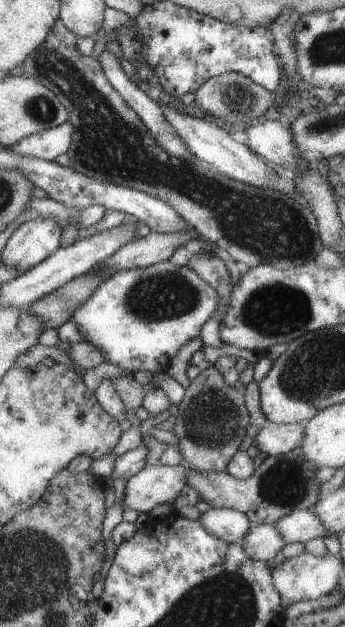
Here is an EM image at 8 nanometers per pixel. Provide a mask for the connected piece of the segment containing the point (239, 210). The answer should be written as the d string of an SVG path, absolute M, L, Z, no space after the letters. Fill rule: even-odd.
M57 22L47 31L45 40L31 52L21 64L23 75L45 86L55 94L57 100L68 112L68 120L73 124L71 142L66 150L68 167L75 172L97 178L117 186L127 187L142 192L168 204L185 224L193 227L207 241L213 242L219 252L226 257L246 264L249 268L260 264L269 264L273 268L288 271L292 266L307 264L319 254L323 248L318 233L317 222L311 209L304 203L291 198L289 194L257 188L230 179L216 171L205 161L197 159L196 164L175 158L167 154L163 148L151 138L145 124L119 96L103 74L97 58L81 55L75 46L76 36Z

